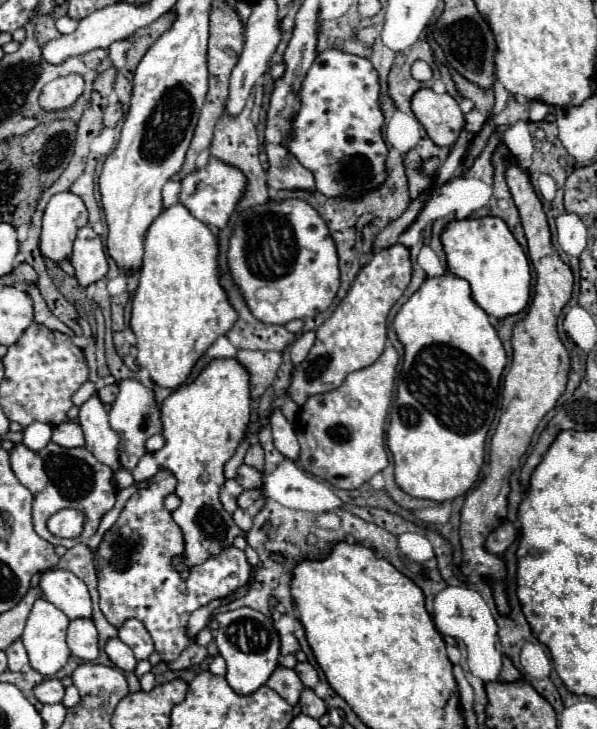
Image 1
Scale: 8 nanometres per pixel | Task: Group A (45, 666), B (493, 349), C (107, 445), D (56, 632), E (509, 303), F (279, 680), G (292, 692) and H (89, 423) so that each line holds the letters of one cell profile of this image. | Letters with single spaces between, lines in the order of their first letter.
A D
B
C H
E
F G

